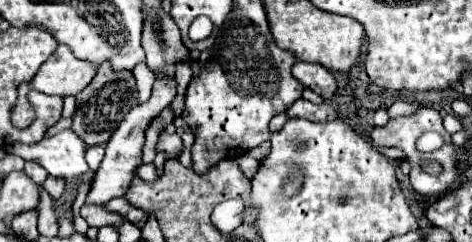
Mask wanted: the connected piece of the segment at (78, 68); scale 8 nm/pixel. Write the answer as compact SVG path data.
M58 45L54 55L44 61L29 83L23 83L18 89L18 97L26 95L30 90L40 91L46 95L78 95L94 77L96 67L88 65L88 61L80 61L72 55L66 45Z

